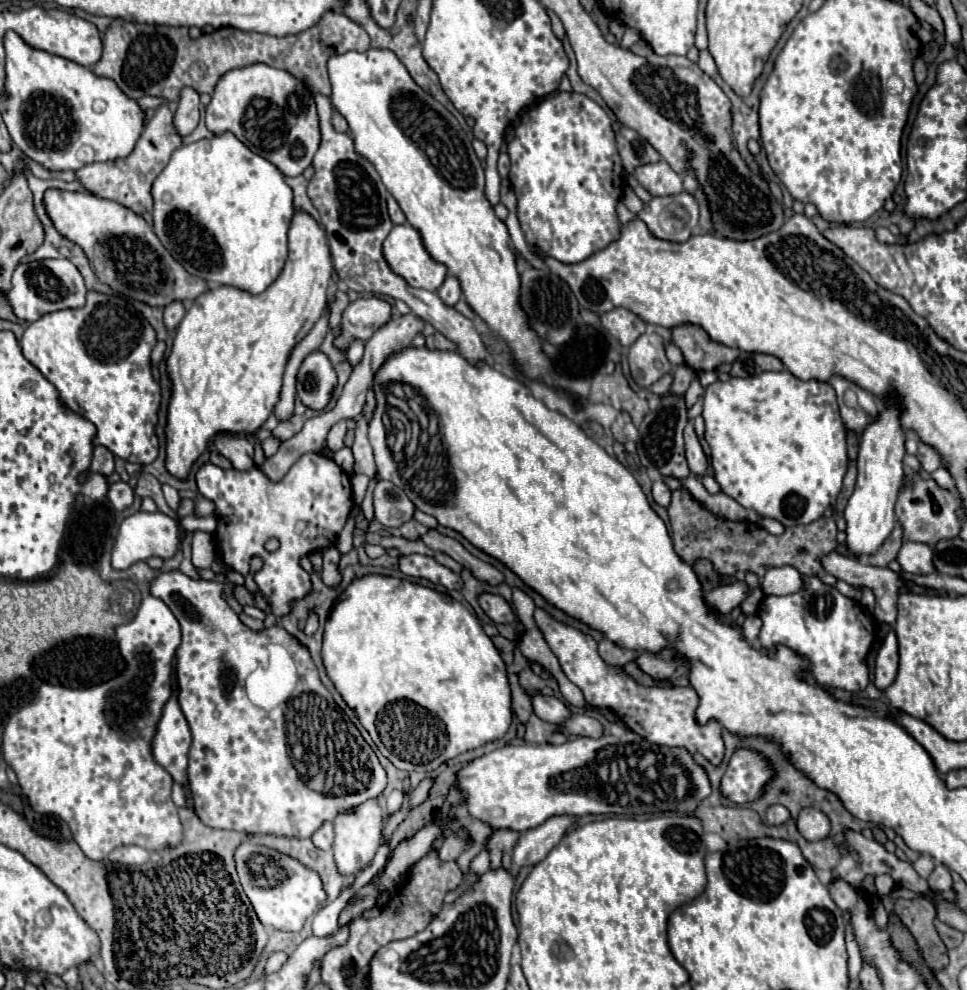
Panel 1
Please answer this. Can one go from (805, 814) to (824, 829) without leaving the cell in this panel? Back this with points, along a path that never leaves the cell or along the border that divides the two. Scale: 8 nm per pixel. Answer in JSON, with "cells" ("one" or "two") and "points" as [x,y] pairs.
{"cells":"one","points":[[814,823]]}

